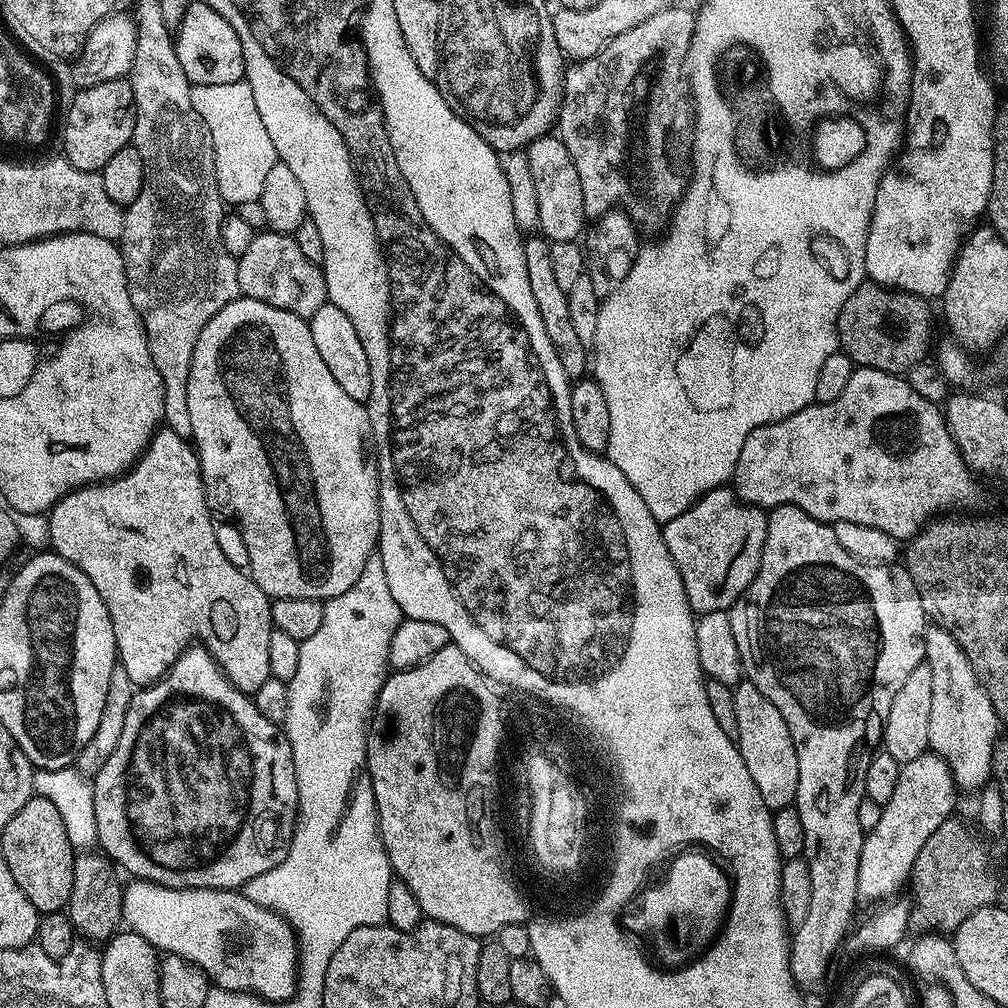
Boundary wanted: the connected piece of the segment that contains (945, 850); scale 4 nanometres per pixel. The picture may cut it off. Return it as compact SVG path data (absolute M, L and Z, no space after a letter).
M949 818L930 834L930 839L926 841L926 846L922 846L916 859L916 867L912 869L911 881L916 882L916 904L914 902L914 912L925 924L925 929L935 930L940 934L952 934L962 922L974 910L987 908L995 905L1000 896L1000 876L996 873L996 868L992 865L992 860L988 857L988 848L984 845L984 840L980 836L975 836L962 821L957 818Z

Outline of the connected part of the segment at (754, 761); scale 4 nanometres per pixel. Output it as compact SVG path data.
M747 678L732 688L732 697L734 712L738 714L738 735L734 739L742 754L742 762L746 762L746 770L750 770L752 784L758 786L763 807L773 810L793 807L798 794L798 754L786 718L778 714L774 702L770 702L770 698L766 698L766 694Z

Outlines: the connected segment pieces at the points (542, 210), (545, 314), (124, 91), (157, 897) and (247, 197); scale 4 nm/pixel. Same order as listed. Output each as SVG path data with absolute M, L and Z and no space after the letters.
M549 134L539 136L526 151L530 158L530 170L533 171L534 187L538 189L539 231L552 242L575 241L576 235L585 231L586 217L582 202L582 178L578 178L578 169L574 167L574 158L570 158L570 150L566 150L559 135Z
M529 235L524 242L526 274L530 277L530 290L534 293L534 300L538 302L538 312L542 314L542 326L546 326L546 334L558 354L558 362L562 362L562 370L570 378L580 378L585 375L584 367L587 364L589 367L590 352L578 339L578 333L574 330L573 320L570 318L568 294L562 290L562 286L558 286L552 259L550 259L551 249L552 244L543 235Z
M131 79L111 80L101 82L98 86L79 89L77 96L68 104L68 113L64 116L64 152L63 159L69 160L78 170L87 172L101 172L118 154L118 150L129 147L134 134L134 122L136 121L136 103L134 102L134 90Z
M133 879L131 883L132 885L127 885L124 888L124 901L122 902L122 920L126 925L127 931L142 934L142 938L146 938L146 942L150 942L161 953L170 956L181 956L190 962L194 962L194 966L201 968L217 989L226 992L250 992L253 996L259 996L260 999L271 1002L285 1002L295 996L298 989L298 961L301 959L302 952L298 947L298 932L296 928L289 924L283 916L258 902L254 902L250 898L246 898L243 891L231 888L166 888L149 880L138 879Z
M245 79L238 82L226 82L226 86L192 85L192 105L202 118L212 136L212 145L216 155L216 185L225 205L238 206L242 202L259 200L262 185L266 183L266 174L270 174L270 166L278 163L274 142L270 142L270 134L266 134L266 126L262 126L262 117L258 115L258 106L254 106L254 90L250 90Z

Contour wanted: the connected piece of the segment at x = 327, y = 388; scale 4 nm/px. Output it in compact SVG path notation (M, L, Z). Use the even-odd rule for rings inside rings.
M241 298L231 300L206 326L202 326L202 334L198 334L198 346L194 346L194 358L190 362L190 382L186 386L186 406L190 406L190 426L192 427L191 439L194 441L197 456L200 457L200 476L204 479L204 495L208 498L209 509L213 513L221 512L224 516L233 516L240 523L240 536L244 539L244 552L248 555L247 571L250 573L253 582L260 587L263 592L272 600L278 598L314 598L315 600L332 600L338 594L346 594L354 582L358 582L358 574L366 566L366 562L377 551L380 538L380 469L376 463L373 449L370 447L370 437L372 434L372 424L368 421L368 410L365 405L359 404L338 382L334 382L334 374L326 367L326 362L322 362L322 354L318 354L318 346L314 346L314 334L310 334L308 320L298 314L290 314L290 310L278 310L274 306L266 306L266 302Z

